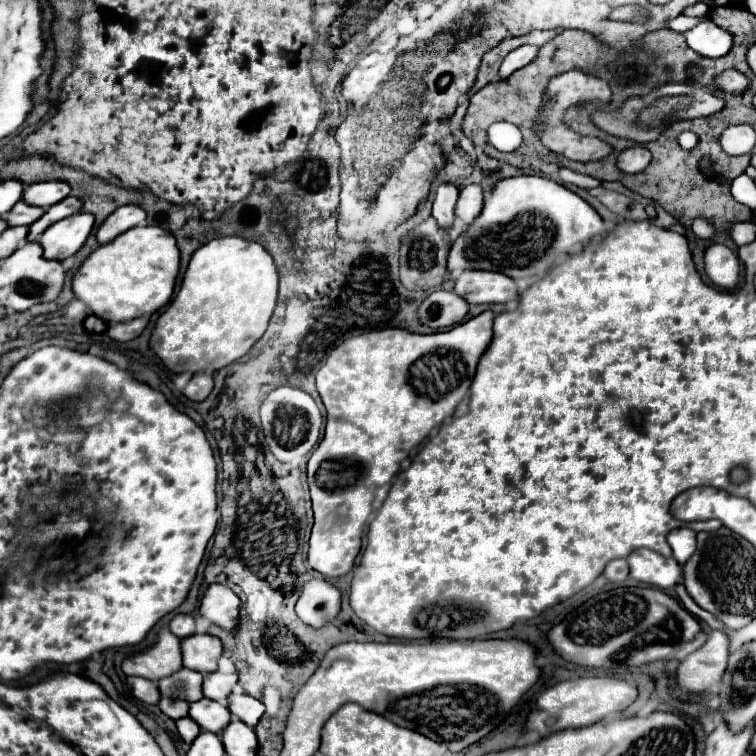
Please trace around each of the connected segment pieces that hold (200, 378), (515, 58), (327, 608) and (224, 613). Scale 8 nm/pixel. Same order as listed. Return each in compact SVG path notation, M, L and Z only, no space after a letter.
M200 373L200 375L194 375L190 379L190 383L184 387L184 397L190 399L190 401L204 401L210 391L214 387L214 379L210 373Z
M524 45L524 47L514 49L514 51L508 53L506 59L502 61L500 71L498 71L498 77L500 77L500 79L508 79L516 69L528 65L528 63L536 57L536 53L538 53L538 47L534 47L534 45Z
M312 579L298 589L296 615L312 625L322 627L340 611L340 591L326 579Z
M212 583L200 599L200 615L224 629L232 629L238 625L240 599L226 585Z

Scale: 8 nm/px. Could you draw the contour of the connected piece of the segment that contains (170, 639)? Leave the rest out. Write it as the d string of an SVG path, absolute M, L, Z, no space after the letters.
M160 631L150 649L130 655L122 661L122 671L126 675L146 677L150 681L158 681L176 673L182 667L180 655L180 639L170 631Z

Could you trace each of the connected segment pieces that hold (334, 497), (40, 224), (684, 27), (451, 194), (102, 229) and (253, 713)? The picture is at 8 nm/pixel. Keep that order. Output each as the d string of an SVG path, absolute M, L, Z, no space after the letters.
M484 311L450 331L418 335L406 329L368 331L338 345L316 375L316 387L326 407L326 431L318 449L308 461L308 485L314 509L314 527L310 535L308 563L324 577L346 575L362 547L362 529L370 515L374 485L388 483L408 453L422 443L428 433L450 417L456 405L466 397L476 373L476 365L492 339L494 313Z
M68 195L68 197L62 199L60 203L48 207L48 209L44 211L44 215L28 227L30 231L28 231L26 241L34 241L34 239L36 239L38 235L42 235L52 223L56 223L56 221L68 217L68 215L74 215L74 213L78 213L78 211L80 211L80 201L78 201L76 197L72 197L72 195Z
M680 15L680 17L676 17L676 19L672 19L670 23L668 23L668 27L670 29L674 29L674 31L688 31L688 29L692 29L696 23L700 23L700 21L704 21L704 19L696 19L696 17L688 17L688 15Z
M442 183L436 189L432 215L440 223L440 227L450 227L452 225L456 201L458 201L458 187L454 183Z
M124 205L116 209L116 213L110 213L108 219L104 219L96 231L96 239L100 245L110 243L114 237L136 225L146 225L146 213L138 205Z
M230 693L230 697L228 697L228 709L230 709L232 717L244 721L248 727L254 727L260 721L262 713L266 711L266 707L264 707L262 701L254 699L252 695L246 695L246 693L242 693L242 695Z

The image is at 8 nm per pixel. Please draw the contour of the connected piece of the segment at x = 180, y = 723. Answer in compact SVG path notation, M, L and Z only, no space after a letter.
M184 717L184 719L178 719L176 721L176 727L178 727L178 733L182 735L182 739L186 743L192 743L196 739L196 735L200 733L200 727L196 725L196 721L192 721L190 717Z

